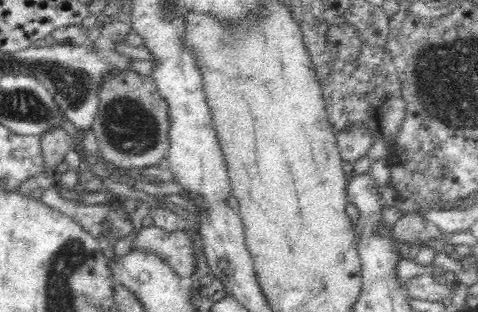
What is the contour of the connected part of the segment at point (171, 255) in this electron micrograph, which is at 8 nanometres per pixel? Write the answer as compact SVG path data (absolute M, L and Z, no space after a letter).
M158 226L141 227L140 233L133 245L145 251L153 251L167 261L179 277L189 277L195 265L191 245L193 238L186 233L187 229L177 232L165 232Z

